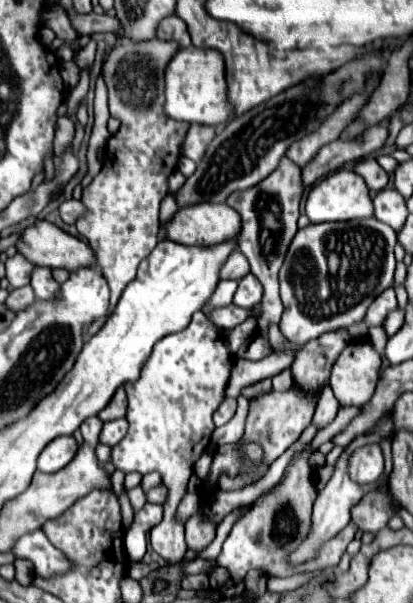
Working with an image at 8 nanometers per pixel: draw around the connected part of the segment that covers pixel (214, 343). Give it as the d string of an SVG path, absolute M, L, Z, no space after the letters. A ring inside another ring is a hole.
M195 312L185 330L163 336L155 344L151 358L141 370L141 376L125 384L129 398L129 432L117 446L113 446L111 458L113 466L123 472L161 472L169 494L163 504L163 520L151 530L151 546L169 564L181 562L187 552L185 530L177 520L177 506L187 492L193 464L209 444L209 436L215 430L211 416L223 402L231 366L233 358L227 352L223 338L219 338L219 332L203 312Z

